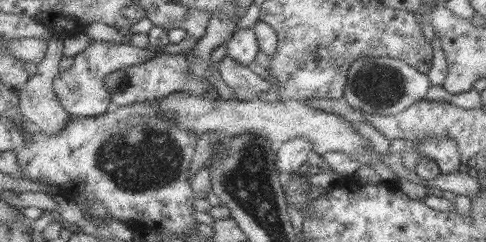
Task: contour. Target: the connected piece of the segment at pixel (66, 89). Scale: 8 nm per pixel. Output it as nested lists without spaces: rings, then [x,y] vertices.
[[[151,26],[147,32],[147,42],[147,48],[142,49],[127,43],[115,44],[114,42],[90,40],[89,45],[73,57],[71,66],[67,70],[58,71],[57,76],[54,76],[51,82],[52,92],[59,101],[59,105],[73,117],[97,116],[111,109],[109,91],[105,91],[103,78],[119,68],[143,64],[156,54],[161,54],[159,49],[168,43],[167,30]]]

